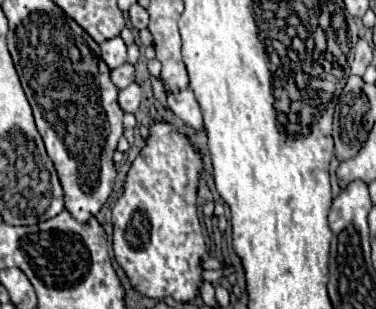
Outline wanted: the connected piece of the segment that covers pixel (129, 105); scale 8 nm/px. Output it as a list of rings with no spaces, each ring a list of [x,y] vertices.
[[[133,82],[131,86],[119,90],[117,102],[119,102],[123,112],[131,112],[133,114],[139,108],[139,102],[141,102],[141,88],[139,88],[139,84]]]

